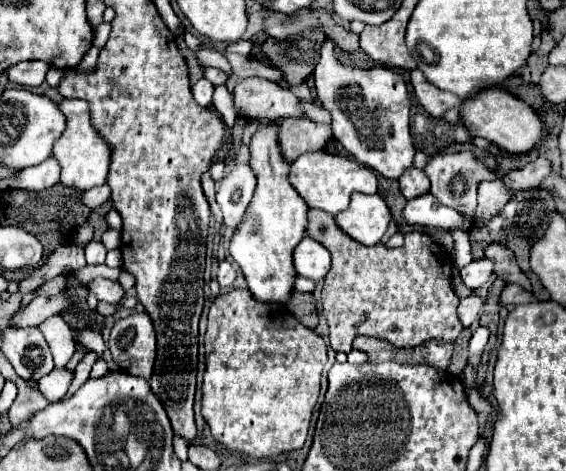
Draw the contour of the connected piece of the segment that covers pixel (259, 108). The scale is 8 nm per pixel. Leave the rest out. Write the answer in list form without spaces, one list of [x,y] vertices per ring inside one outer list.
[[[246,77],[236,81],[234,105],[240,117],[250,119],[280,119],[280,117],[304,117],[300,99],[286,87],[280,87],[268,79]]]

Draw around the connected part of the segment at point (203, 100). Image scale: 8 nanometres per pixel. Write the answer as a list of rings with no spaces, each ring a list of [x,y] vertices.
[[[202,77],[202,79],[192,87],[192,93],[194,93],[194,99],[198,101],[198,105],[210,107],[210,103],[212,103],[212,93],[214,93],[214,85],[212,85],[206,77]]]

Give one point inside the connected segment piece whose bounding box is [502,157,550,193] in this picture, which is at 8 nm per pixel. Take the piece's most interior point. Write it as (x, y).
(530, 176)

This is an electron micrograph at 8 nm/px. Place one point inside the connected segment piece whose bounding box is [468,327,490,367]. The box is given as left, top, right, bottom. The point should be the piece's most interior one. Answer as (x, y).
(480, 338)

